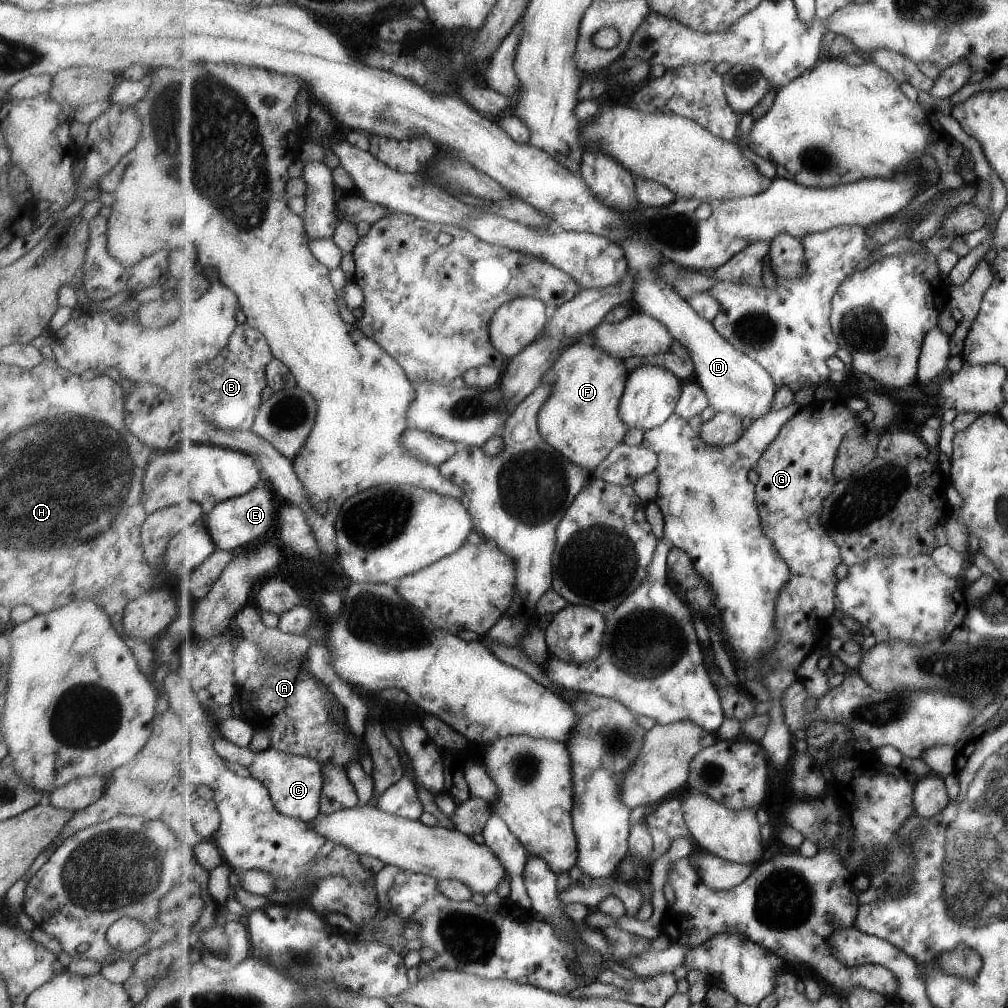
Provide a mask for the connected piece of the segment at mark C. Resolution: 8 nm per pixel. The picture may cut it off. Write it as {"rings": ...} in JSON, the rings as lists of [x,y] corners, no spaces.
{"rings":[[[215,740],[215,748],[223,758],[245,766],[251,776],[260,780],[270,790],[273,802],[282,814],[311,824],[321,813],[321,793],[325,781],[324,768],[319,761],[290,755],[271,746],[264,751],[253,752],[249,747],[237,746],[229,740]]]}

